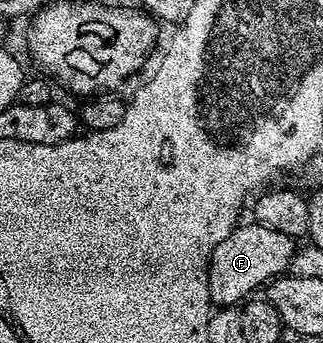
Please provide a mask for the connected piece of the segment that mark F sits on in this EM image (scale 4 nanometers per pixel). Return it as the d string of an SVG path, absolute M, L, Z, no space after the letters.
M255 223L237 224L229 237L222 239L208 263L208 294L216 307L236 307L251 298L256 288L267 286L277 277L289 272L297 242L282 231L270 231L270 227Z

